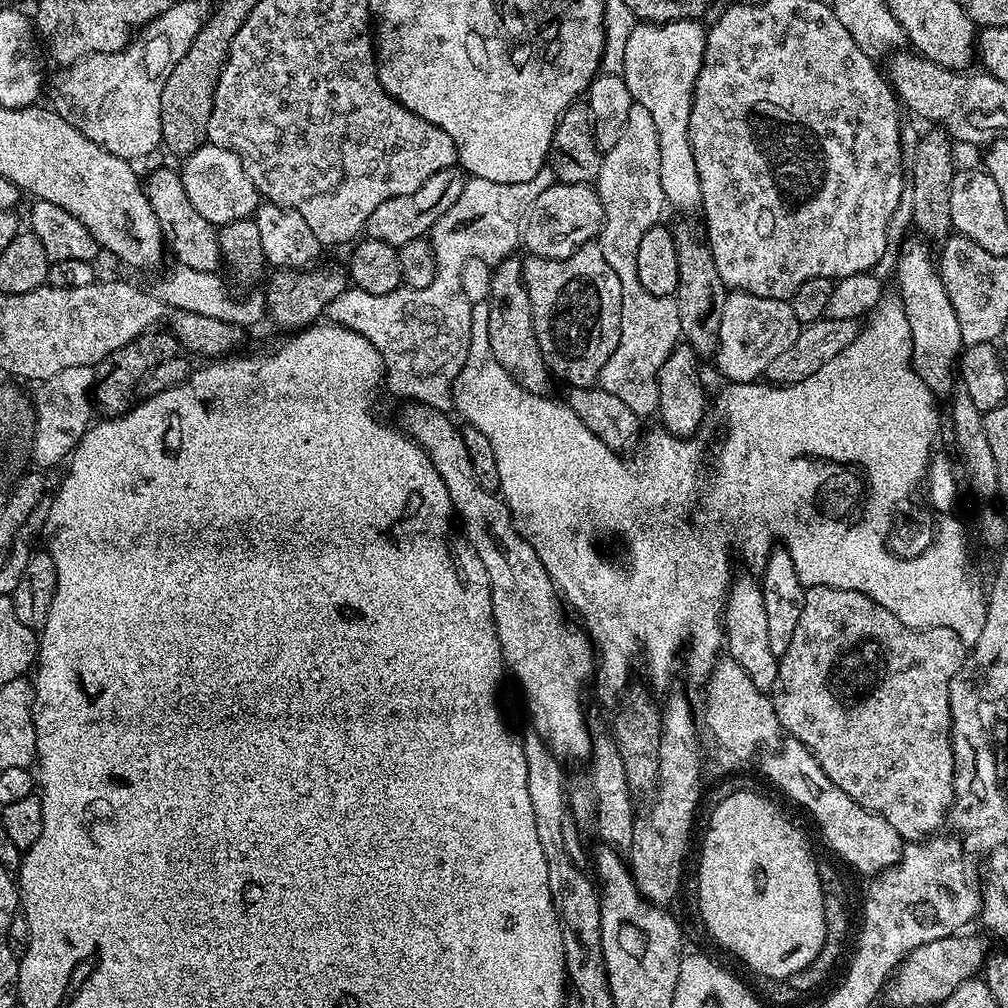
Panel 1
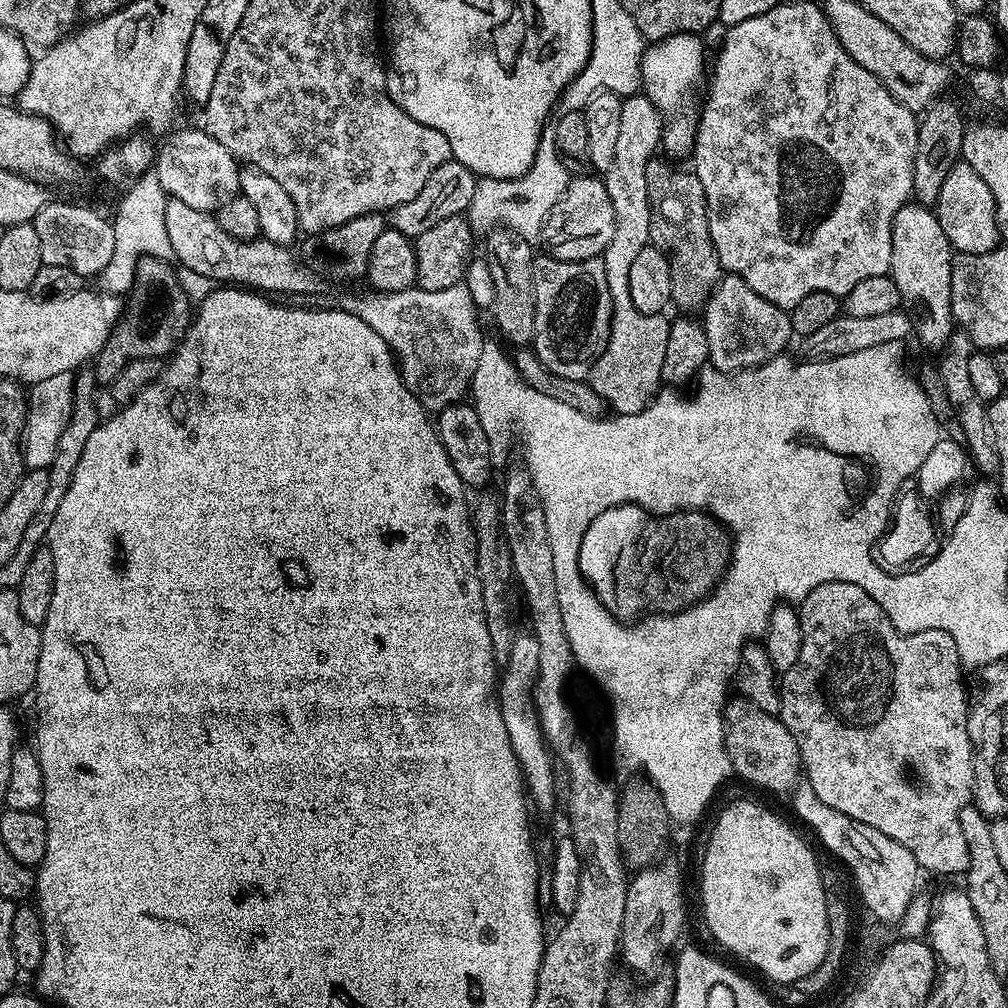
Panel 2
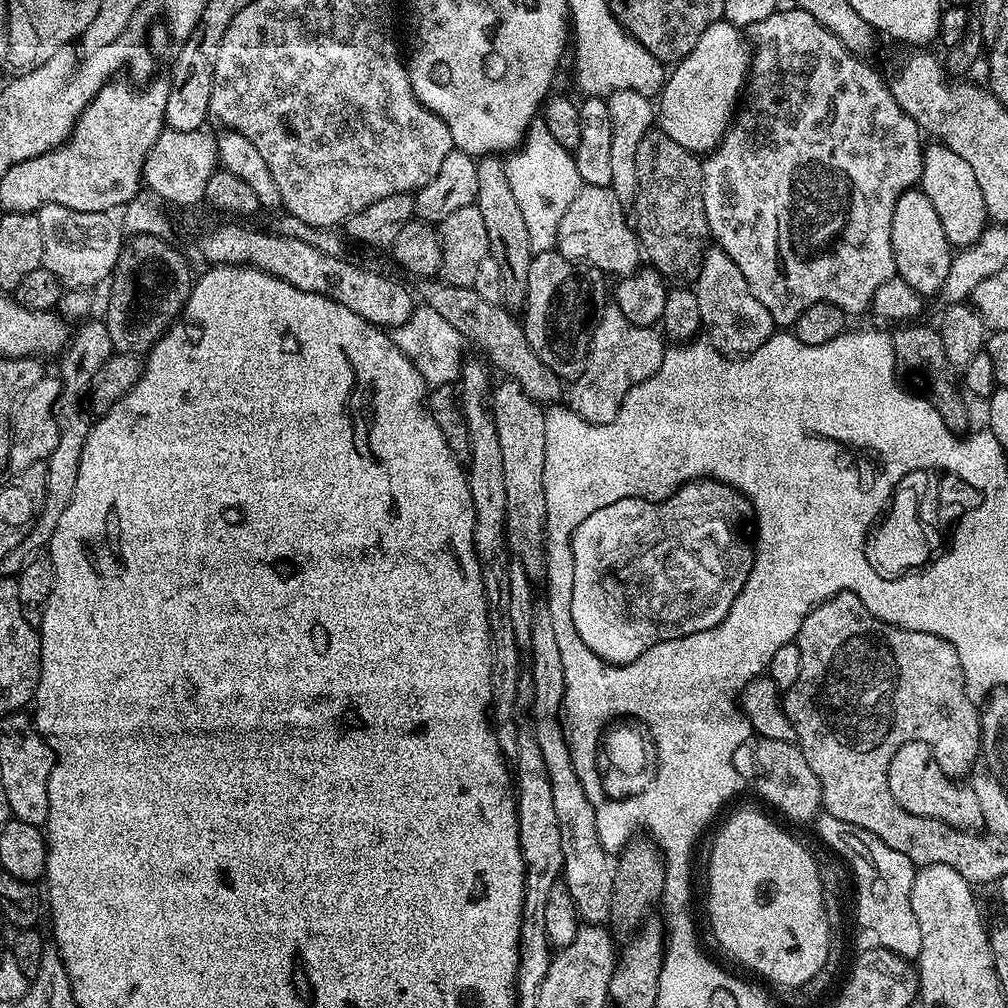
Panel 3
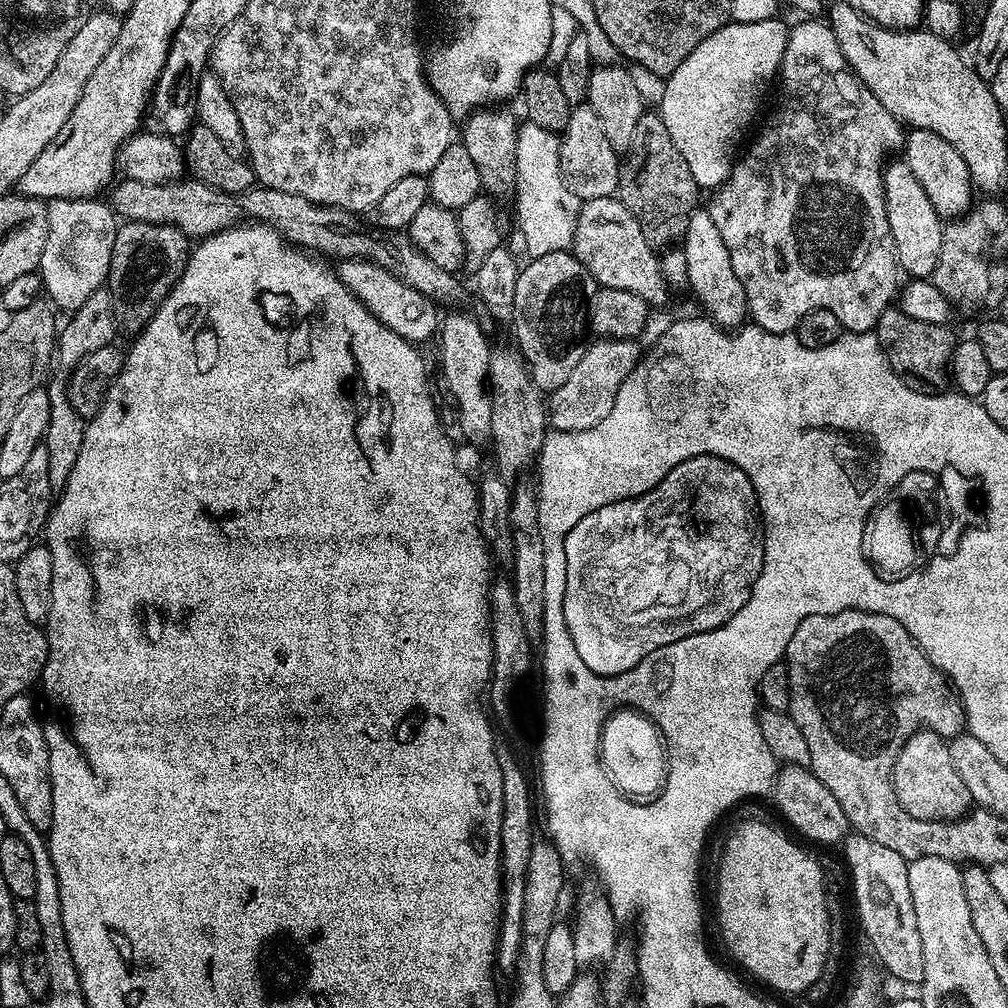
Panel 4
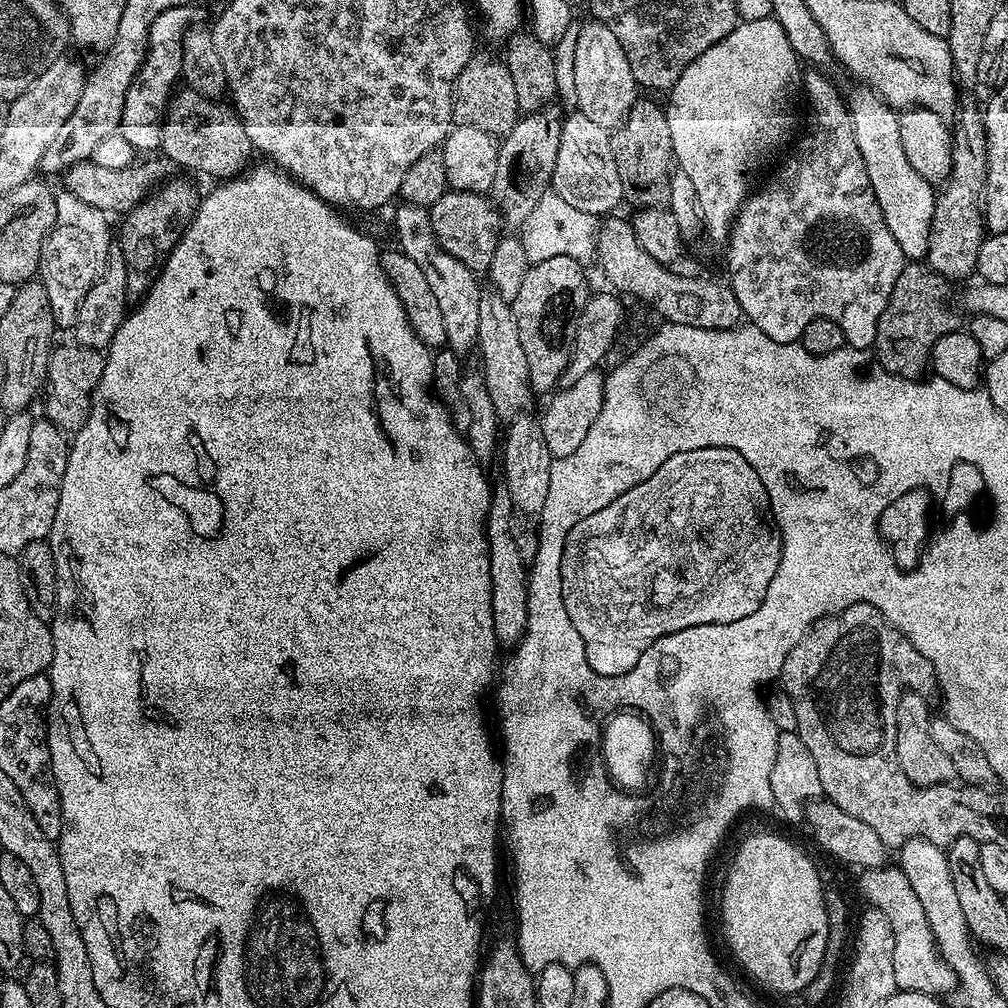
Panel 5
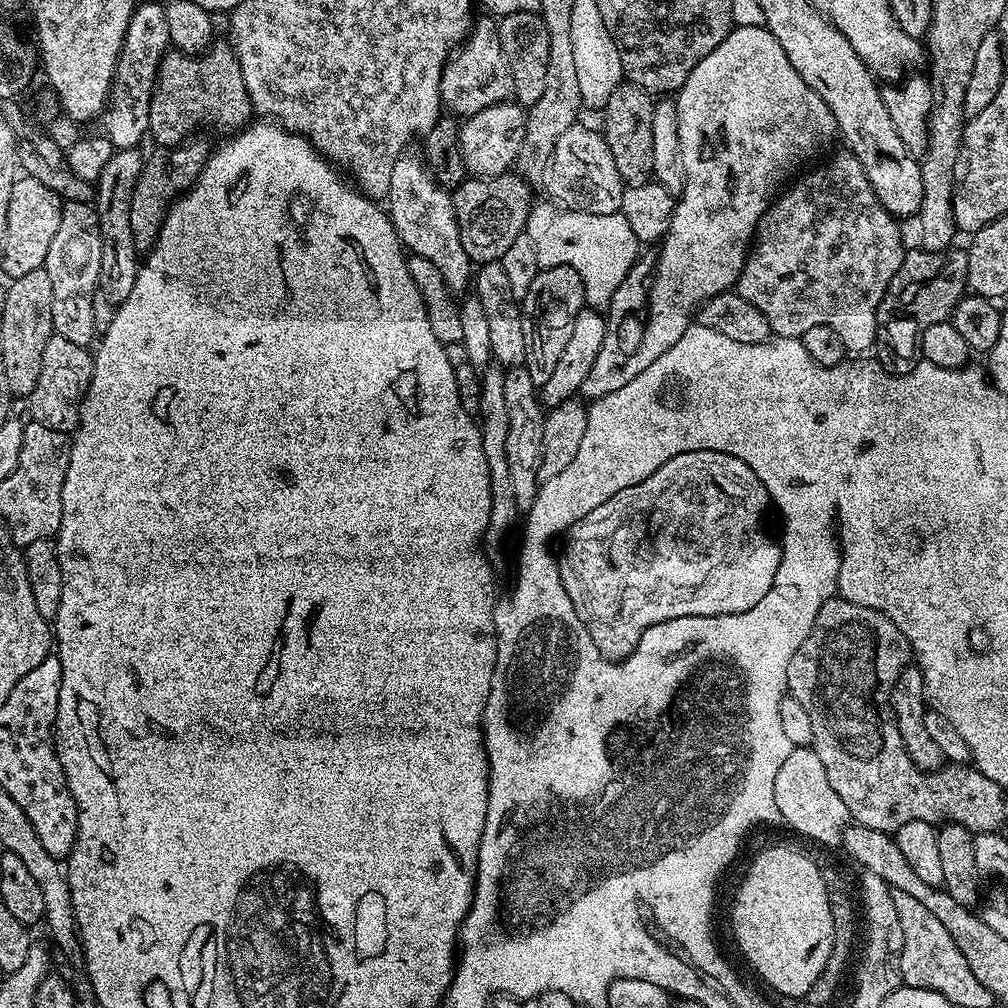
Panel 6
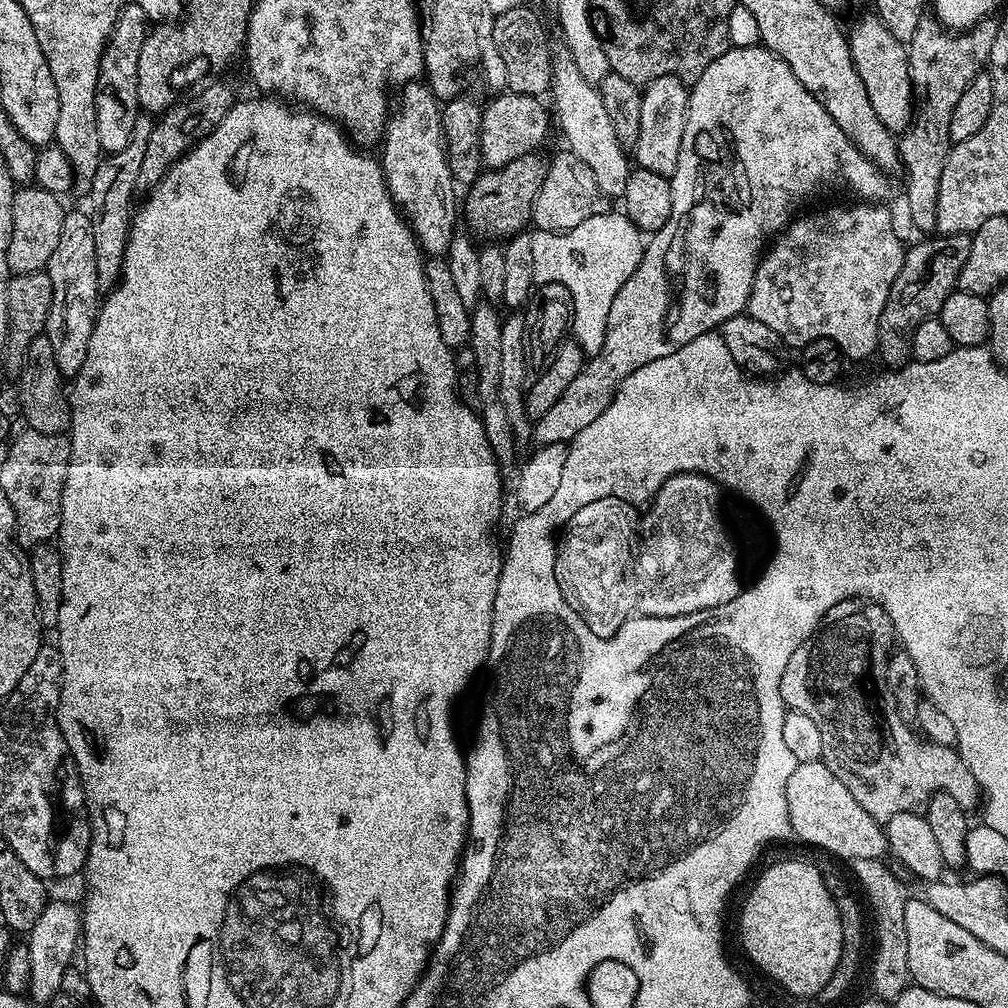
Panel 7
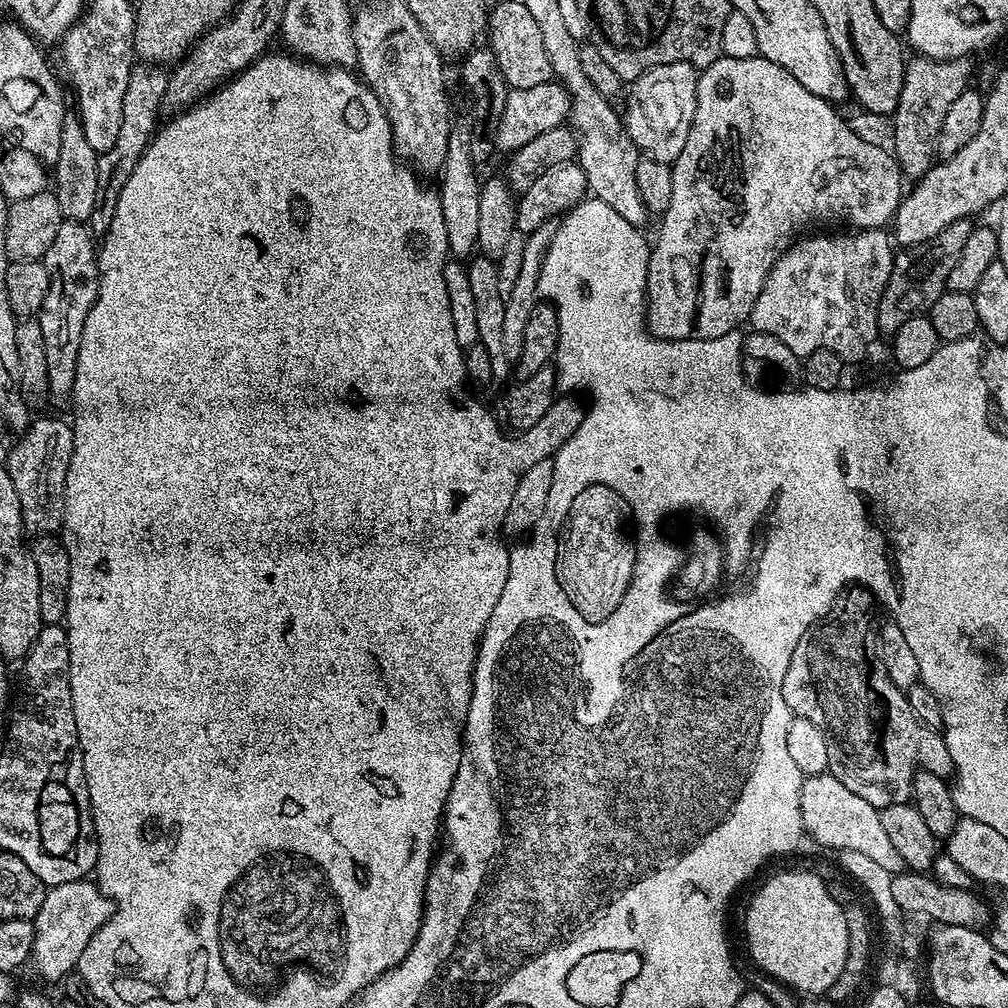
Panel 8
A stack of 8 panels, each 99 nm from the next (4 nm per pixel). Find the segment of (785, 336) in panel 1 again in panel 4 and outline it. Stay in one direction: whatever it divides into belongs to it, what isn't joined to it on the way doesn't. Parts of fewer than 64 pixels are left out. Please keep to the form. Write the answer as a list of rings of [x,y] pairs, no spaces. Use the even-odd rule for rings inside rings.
[[[700,206],[690,214],[682,247],[686,254],[688,288],[700,299],[707,319],[725,330],[739,329],[749,319],[746,290],[742,290],[742,282],[738,282],[738,274],[734,274],[730,250],[726,250],[726,242],[722,242],[722,234],[718,226],[714,226],[707,207]]]

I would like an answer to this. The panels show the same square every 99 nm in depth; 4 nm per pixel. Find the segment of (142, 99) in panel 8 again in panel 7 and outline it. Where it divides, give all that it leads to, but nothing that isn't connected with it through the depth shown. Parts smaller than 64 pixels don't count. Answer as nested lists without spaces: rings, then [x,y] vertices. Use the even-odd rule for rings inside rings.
[[[146,114],[139,115],[131,130],[130,140],[120,151],[105,155],[95,171],[92,184],[88,189],[94,239],[94,266],[98,266],[98,286],[101,293],[107,294],[116,287],[120,279],[120,267],[124,261],[128,232],[131,228],[132,196],[137,191],[139,167],[142,166],[143,155],[146,154],[147,143],[152,133],[153,119]]]

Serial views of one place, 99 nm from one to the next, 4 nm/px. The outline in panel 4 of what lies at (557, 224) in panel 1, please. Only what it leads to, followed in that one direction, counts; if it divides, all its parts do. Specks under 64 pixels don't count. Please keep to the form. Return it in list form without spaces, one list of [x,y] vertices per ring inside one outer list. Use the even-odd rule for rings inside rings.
[[[616,196],[581,203],[570,251],[590,270],[599,287],[630,290],[630,294],[638,294],[649,306],[667,302],[670,289],[660,269],[657,249],[646,240],[637,219]]]

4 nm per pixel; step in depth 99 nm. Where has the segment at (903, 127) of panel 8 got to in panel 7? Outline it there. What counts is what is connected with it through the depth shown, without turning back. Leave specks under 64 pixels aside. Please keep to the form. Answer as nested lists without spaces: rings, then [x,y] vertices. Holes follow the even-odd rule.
[[[925,18],[918,26],[918,34],[907,41],[908,69],[914,89],[912,124],[899,137],[902,176],[908,179],[904,192],[908,195],[908,216],[920,234],[936,232],[938,188],[948,151],[952,149],[950,118],[962,90],[974,82],[978,73],[985,71],[994,38],[1000,29],[995,19],[980,20],[972,28],[945,30],[935,19]]]

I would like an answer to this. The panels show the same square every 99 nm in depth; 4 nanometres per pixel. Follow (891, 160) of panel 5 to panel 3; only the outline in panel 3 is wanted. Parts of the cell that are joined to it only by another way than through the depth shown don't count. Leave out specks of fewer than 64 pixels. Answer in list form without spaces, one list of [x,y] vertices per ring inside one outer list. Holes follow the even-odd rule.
[[[919,187],[910,188],[894,202],[894,218],[890,222],[890,242],[896,263],[896,275],[903,278],[910,287],[925,298],[937,295],[943,286],[943,280],[950,271],[954,249],[938,222],[930,198]]]

